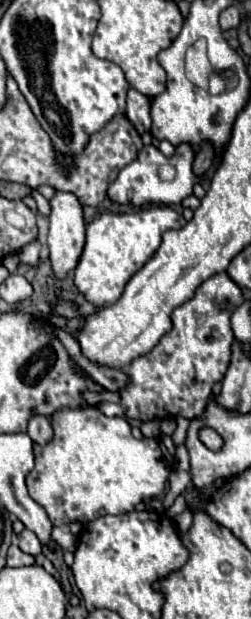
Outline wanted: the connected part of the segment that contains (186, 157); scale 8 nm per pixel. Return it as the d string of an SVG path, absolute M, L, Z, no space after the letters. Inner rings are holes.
M181 144L177 146L175 154L171 158L165 158L155 146L145 146L143 152L137 156L135 162L127 164L119 176L115 178L115 182L109 186L107 190L107 196L117 202L117 204L133 204L133 206L143 206L143 204L165 204L165 206L171 206L171 204L181 204L183 198L191 196L193 194L193 184L195 182L201 182L205 184L205 178L197 178L193 174L193 158L195 158L195 152L189 144ZM161 162L169 162L175 166L177 174L171 182L165 182L157 176L157 168L161 166Z

